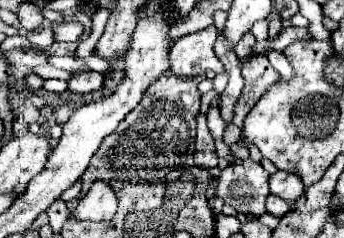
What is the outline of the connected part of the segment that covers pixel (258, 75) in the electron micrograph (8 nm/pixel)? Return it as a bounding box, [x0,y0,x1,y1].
[233,54,279,128]

